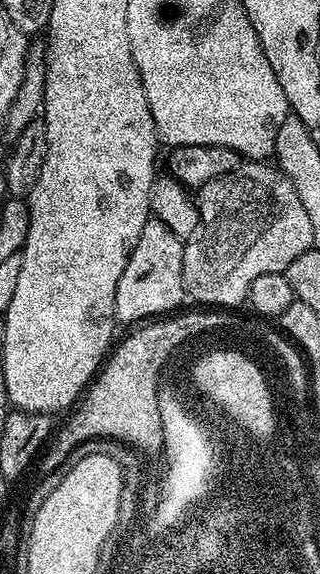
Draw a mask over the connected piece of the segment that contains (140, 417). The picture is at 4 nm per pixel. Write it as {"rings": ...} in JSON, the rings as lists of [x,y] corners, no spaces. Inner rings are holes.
{"rings":[[[173,316],[163,319],[167,326],[158,326],[156,321],[140,325],[132,329],[135,331],[120,346],[118,343],[110,351],[99,373],[74,407],[70,415],[72,418],[60,430],[58,427],[53,438],[55,446],[46,447],[41,458],[44,471],[57,469],[81,443],[95,439],[122,442],[124,446],[130,446],[143,456],[155,453],[158,455],[162,451],[162,420],[157,404],[158,379],[155,372],[166,350],[170,350],[182,336],[179,322]]]}

